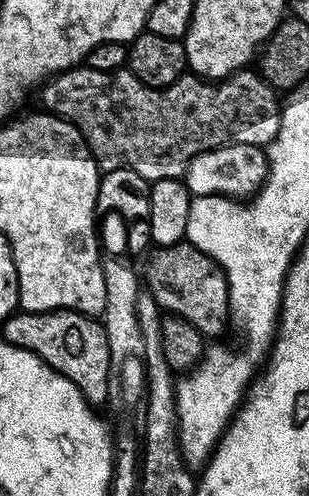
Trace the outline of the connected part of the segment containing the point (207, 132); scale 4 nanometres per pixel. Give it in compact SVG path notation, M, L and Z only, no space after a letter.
M84 65L62 71L40 88L44 110L69 120L81 131L86 144L102 168L135 169L144 179L180 179L199 153L228 143L246 143L264 148L279 133L282 100L256 70L246 69L220 81L186 73L169 87L143 85L128 69L96 71Z

